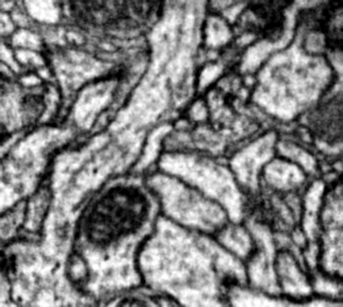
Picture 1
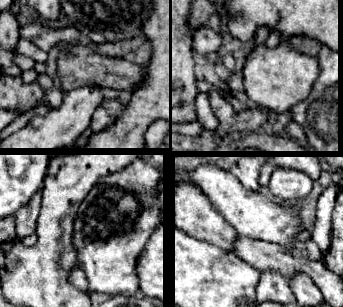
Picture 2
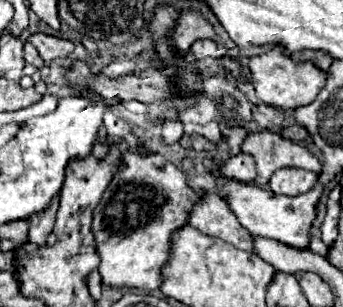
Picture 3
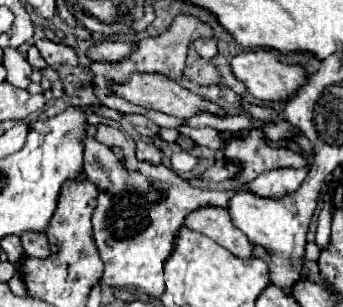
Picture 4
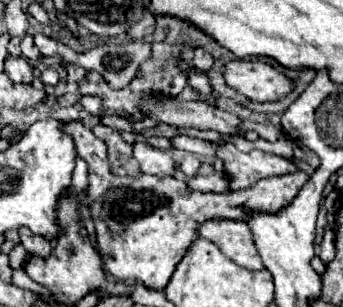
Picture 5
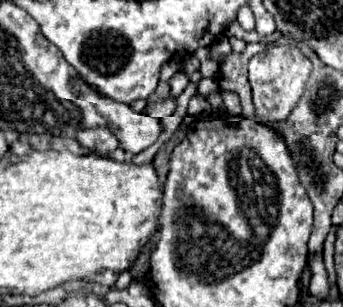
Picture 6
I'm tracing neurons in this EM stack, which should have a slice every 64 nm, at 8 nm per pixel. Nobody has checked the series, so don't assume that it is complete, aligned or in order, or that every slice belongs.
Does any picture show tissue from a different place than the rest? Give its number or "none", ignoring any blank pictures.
6

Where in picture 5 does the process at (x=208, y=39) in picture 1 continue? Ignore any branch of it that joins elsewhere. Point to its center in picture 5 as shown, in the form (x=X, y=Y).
(x=203, y=60)

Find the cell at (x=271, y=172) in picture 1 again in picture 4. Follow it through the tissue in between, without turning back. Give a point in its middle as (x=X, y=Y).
(x=278, y=183)

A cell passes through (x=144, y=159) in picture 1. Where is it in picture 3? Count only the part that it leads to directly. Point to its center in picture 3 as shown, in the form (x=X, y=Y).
(x=172, y=131)

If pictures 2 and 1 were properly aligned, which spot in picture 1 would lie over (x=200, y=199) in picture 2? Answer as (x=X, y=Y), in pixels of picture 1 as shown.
(x=197, y=190)

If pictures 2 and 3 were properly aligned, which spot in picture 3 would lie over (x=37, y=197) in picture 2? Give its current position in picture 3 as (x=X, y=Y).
(x=55, y=191)

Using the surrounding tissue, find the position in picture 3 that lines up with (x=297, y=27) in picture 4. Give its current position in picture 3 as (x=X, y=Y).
(x=307, y=33)

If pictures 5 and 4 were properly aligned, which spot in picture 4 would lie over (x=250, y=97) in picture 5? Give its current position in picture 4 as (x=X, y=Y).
(x=249, y=91)

